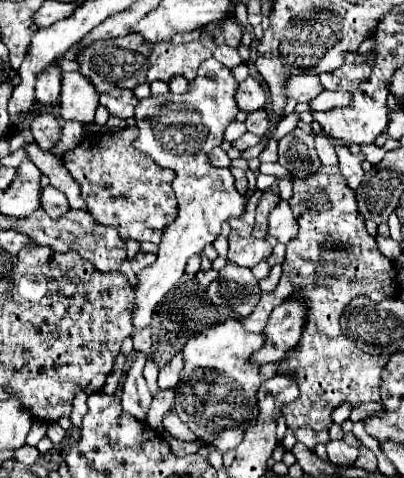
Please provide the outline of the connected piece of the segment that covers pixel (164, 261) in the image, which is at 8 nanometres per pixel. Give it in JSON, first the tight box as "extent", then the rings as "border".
{"extent":[132,57,246,329],"border":[[[210,57],[200,65],[196,79],[188,85],[188,93],[146,97],[134,109],[136,127],[140,129],[140,135],[134,141],[134,149],[152,157],[160,167],[176,171],[172,185],[178,199],[178,217],[174,223],[162,229],[164,233],[158,245],[156,263],[138,273],[140,285],[136,291],[136,307],[132,319],[136,329],[150,325],[154,307],[182,277],[186,261],[200,253],[206,245],[214,243],[214,239],[220,235],[222,223],[244,215],[246,199],[236,191],[230,169],[216,169],[206,159],[206,153],[212,147],[222,145],[224,131],[238,113],[234,99],[236,87],[238,81],[234,79],[232,71]]]}

